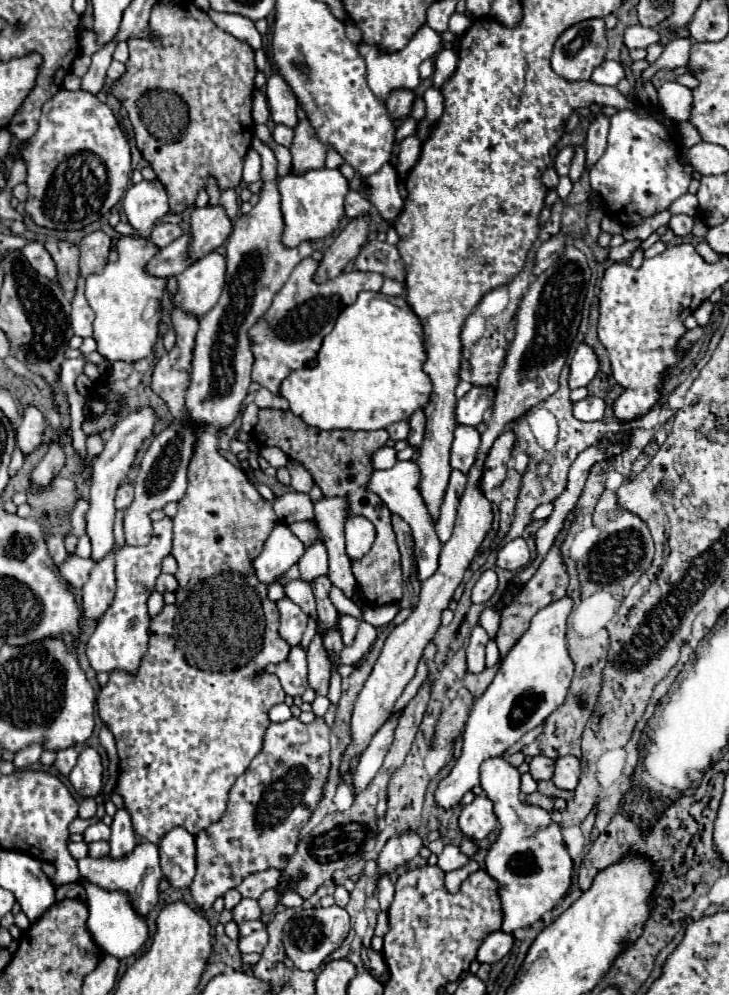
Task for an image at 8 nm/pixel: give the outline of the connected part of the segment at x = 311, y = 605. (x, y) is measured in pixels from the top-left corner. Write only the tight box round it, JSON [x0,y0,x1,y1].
[285,580,317,622]

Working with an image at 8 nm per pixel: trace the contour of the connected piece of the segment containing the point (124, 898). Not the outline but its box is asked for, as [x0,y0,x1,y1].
[79,878,149,960]

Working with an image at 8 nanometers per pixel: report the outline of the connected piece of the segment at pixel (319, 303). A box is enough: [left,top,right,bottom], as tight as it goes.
[249,258,383,394]

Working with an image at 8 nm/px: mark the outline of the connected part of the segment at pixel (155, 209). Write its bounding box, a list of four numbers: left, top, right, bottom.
[123,180,169,238]

